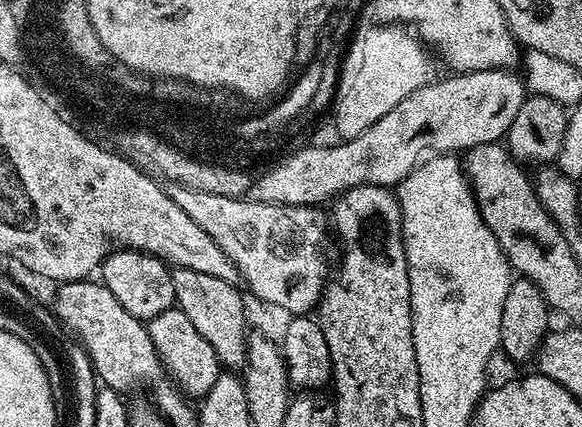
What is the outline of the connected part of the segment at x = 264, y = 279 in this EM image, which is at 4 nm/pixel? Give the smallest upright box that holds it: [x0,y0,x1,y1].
[164,183,330,315]

